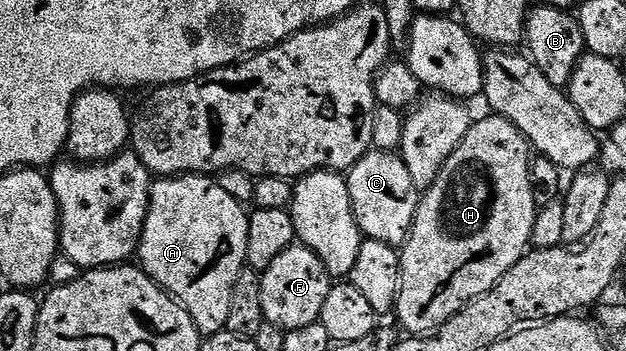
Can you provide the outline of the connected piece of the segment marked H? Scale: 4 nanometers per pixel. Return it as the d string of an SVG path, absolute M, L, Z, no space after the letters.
M488 116L470 124L460 147L453 152L452 157L465 159L461 161L461 169L452 170L448 178L445 198L441 201L441 214L436 218L435 239L415 241L415 234L410 232L409 240L399 249L402 252L401 261L394 246L362 240L355 265L349 272L348 280L367 298L367 303L371 303L378 315L391 312L397 301L397 317L401 320L400 328L405 328L406 334L428 335L440 329L443 322L451 320L468 301L495 288L501 276L515 267L518 259L525 256L530 248L529 240L537 225L538 196L531 178L531 146L506 117Z

